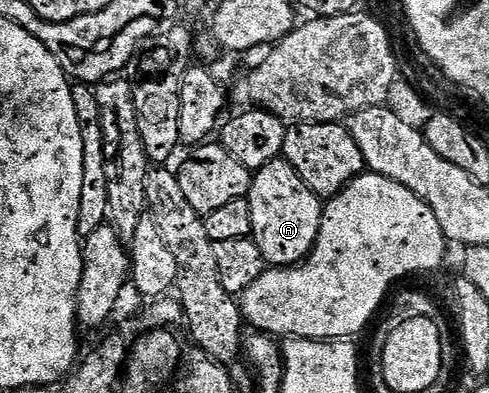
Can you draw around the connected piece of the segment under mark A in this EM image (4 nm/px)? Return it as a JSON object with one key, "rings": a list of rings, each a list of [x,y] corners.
{"rings":[[[284,159],[270,161],[250,182],[250,229],[267,266],[285,267],[306,260],[313,251],[322,222],[323,202]]]}

